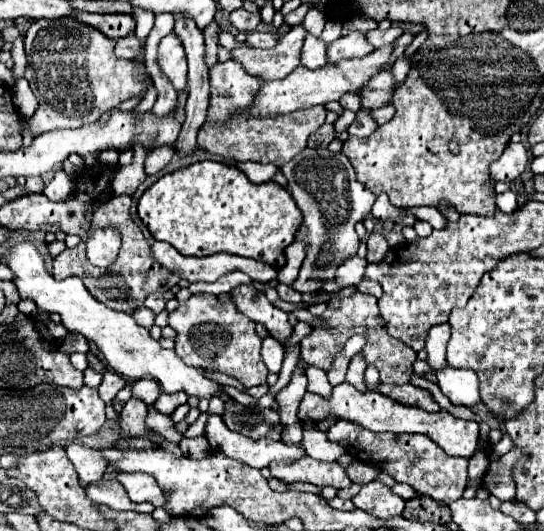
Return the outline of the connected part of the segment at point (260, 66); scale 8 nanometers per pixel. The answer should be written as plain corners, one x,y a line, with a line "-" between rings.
297,25
281,35
281,41
273,49
251,49
251,47
239,47
233,49
235,61
239,61
245,71
251,75
257,75
265,81
273,79
285,79
291,71
299,67
299,55
301,55
301,45
305,39
307,31

